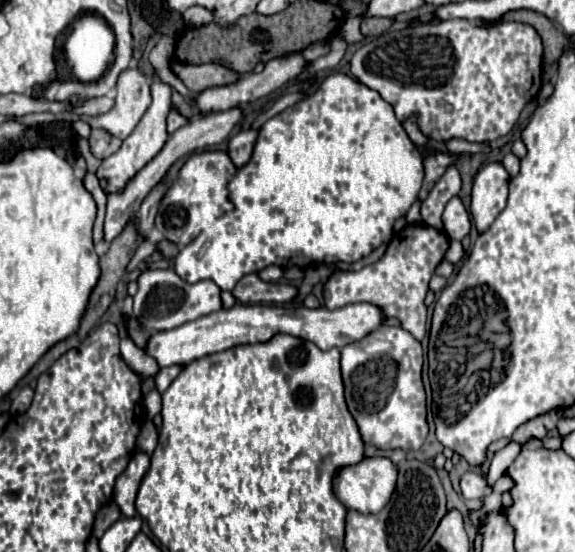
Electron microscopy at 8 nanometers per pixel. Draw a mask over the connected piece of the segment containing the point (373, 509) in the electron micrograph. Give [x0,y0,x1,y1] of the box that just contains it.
[332,457,398,513]

